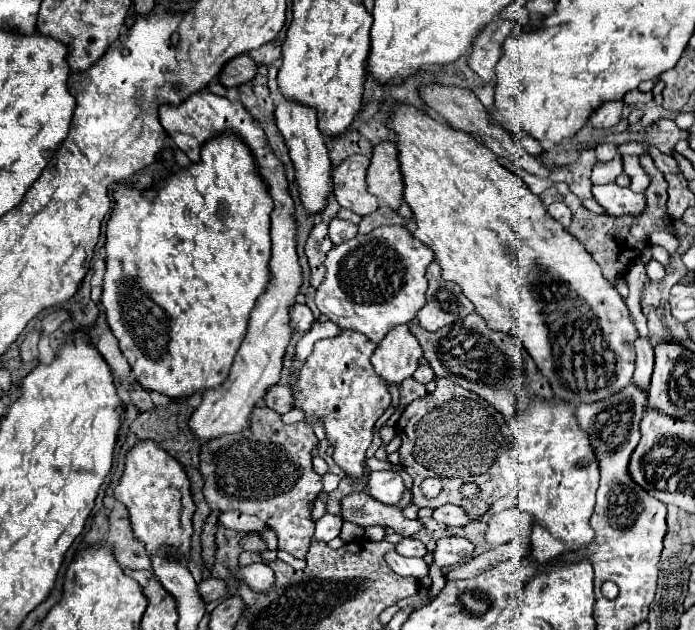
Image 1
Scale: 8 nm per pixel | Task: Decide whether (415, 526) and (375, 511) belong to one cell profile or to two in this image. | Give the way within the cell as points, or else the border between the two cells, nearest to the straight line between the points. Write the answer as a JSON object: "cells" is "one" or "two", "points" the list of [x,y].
{"cells":"one","points":[[403,525],[383,509]]}

